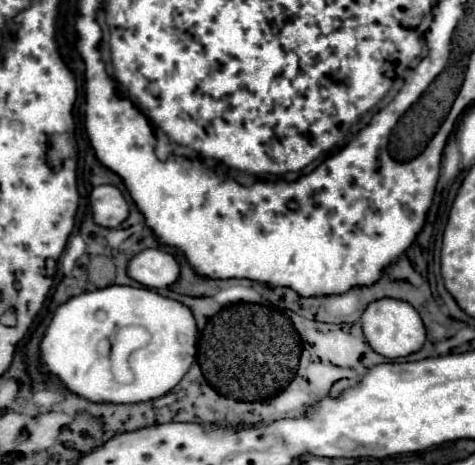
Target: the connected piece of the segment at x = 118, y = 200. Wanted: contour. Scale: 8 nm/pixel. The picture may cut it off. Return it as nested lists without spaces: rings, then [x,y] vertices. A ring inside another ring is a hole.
[[[107,184],[93,188],[89,202],[95,224],[103,228],[117,228],[129,216],[129,206],[117,186]]]

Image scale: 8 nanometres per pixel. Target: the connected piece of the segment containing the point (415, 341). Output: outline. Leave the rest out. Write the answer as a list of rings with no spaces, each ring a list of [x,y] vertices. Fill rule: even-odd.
[[[383,298],[383,300],[369,304],[361,316],[361,324],[363,324],[363,334],[369,342],[369,346],[377,354],[391,358],[391,360],[419,352],[425,342],[425,326],[421,322],[421,316],[409,302],[403,302],[403,300]]]

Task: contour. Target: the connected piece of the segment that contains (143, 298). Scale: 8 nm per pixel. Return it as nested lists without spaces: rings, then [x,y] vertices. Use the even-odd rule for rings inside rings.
[[[107,286],[77,294],[57,306],[39,344],[39,370],[55,376],[63,388],[89,402],[147,402],[165,396],[181,382],[193,364],[195,340],[195,318],[185,304],[163,298],[149,288]],[[121,326],[145,326],[151,334],[149,346],[133,354],[133,382],[129,386],[121,386],[109,374],[109,338]],[[101,338],[105,338],[105,374],[101,374]]]

